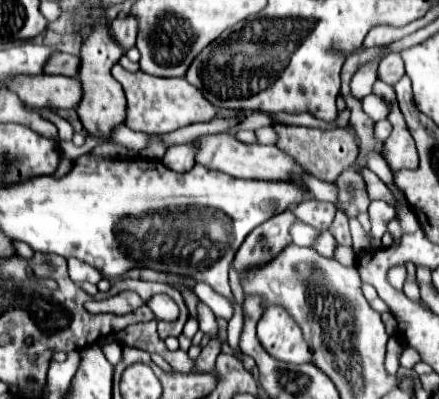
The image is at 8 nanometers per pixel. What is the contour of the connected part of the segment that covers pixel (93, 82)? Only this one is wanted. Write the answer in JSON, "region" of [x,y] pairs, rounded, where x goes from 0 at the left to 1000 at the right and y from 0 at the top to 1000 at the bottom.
{"region":[[[228,40],[210,60],[210,80],[187,100],[182,115],[182,170],[178,170],[178,201],[187,211],[187,251],[173,266],[173,286],[196,316],[205,336],[219,341],[246,341],[260,316],[282,311],[282,286],[287,286],[287,246],[278,231],[278,216],[255,195],[251,170],[273,150],[282,130],[273,115],[255,100],[241,45]]]}

